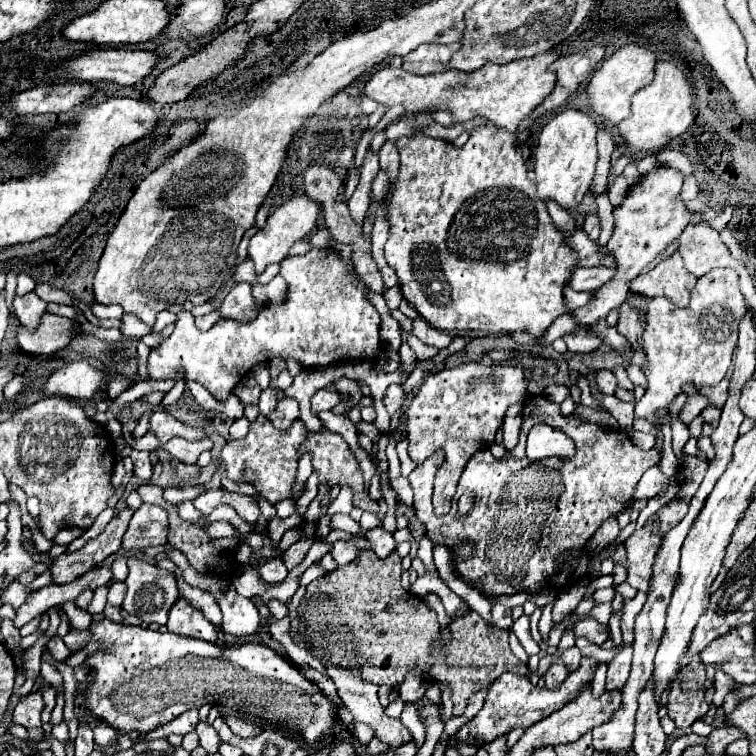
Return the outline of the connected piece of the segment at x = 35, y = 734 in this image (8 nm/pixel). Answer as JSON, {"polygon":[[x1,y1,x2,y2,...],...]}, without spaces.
{"polygon":[[41,690,29,692,19,698,15,710,13,710,13,722,21,724,29,730,29,740,41,740,43,728,41,728,41,712,45,708]]}

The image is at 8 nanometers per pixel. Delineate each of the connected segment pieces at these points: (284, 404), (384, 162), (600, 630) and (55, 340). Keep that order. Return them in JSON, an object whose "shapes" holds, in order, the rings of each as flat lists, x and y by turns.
{"shapes":[[[285,396,283,400,279,400,277,408,273,414,269,414,269,420,275,424,275,428,289,428,289,424,299,416,299,404,295,398]],[[385,142,379,152,379,164,381,170,385,172,388,179,393,182,399,170,399,154,393,142]],[[585,618,573,624,573,628,569,628,573,632,575,638,587,638,593,644,603,644,607,640,607,626,599,624,593,618]],[[45,314,45,316,41,316,41,324,33,330,19,324,17,342,25,352,51,354,69,344,71,332,73,332,73,322,69,318]]]}

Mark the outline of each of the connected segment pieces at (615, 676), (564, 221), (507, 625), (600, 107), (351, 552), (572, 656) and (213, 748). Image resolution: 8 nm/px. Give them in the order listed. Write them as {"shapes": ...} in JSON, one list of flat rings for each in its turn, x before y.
{"shapes":[[[621,642,619,646,615,646,615,656,609,662,609,672,607,672,607,688,621,688,629,676,629,668,631,668,631,654,633,648,631,644]],[[550,200,546,202,547,210,553,223,560,232,571,232,575,229,575,220,572,214,563,209,557,202]],[[494,604,491,610,494,626,503,630,509,630,513,624,510,608,502,604]],[[627,44,627,46,619,48,611,58,601,62,601,66,595,70,595,74,589,80,587,92,589,92,589,100,591,100,591,110,595,114,599,114,603,118,603,122,609,122,613,126,619,124,623,118,629,116,631,96,653,80,655,64,657,64,655,52,647,50,643,44]],[[337,540,333,546,331,546,331,556,335,558,335,562,341,566,341,564,347,564,351,562,355,556,357,556,357,546,349,544,347,540]],[[573,646,573,648,569,648,569,650,565,650,565,652,563,652,561,660,567,664,569,672,573,672,573,670,577,670,577,664,581,662,581,652]],[[199,722,195,732,197,732,199,740,201,740,201,746,203,746,209,754,218,752,221,745,221,738,219,738,217,730,215,730,212,725,207,724,207,722]]]}

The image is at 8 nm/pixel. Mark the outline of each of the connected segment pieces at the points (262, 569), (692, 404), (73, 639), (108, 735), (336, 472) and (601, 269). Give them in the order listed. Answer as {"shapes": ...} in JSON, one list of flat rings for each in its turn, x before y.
{"shapes":[[[259,558,259,560,255,560,255,564,251,564,251,568,259,574,261,580,271,582,271,584,281,582,287,576,287,568,283,566,283,562,279,558,271,558,271,560]],[[703,396,687,398,685,406,683,406,681,412,679,412,681,422,683,422,683,424,689,424,689,422,691,422,695,416,699,416,699,412,701,412,703,408,707,408,707,406,709,406,709,402,707,402,707,398,703,398]],[[88,629,83,631,74,630,70,631,62,640,72,652,77,652,90,641,91,637,92,635]],[[101,722,101,724,95,726,95,742,101,744,101,746,111,744,111,742,117,740,121,734,123,734,123,732,117,732,115,728,111,728,111,726,105,724,105,722]],[[321,430,321,432,309,432,309,436,305,438,303,446,299,448,299,454,303,452,309,452,313,456,313,468,319,472,319,482,321,484,329,484,329,486,351,486,353,492,355,492,355,498,353,498,353,504,359,506,361,510,371,510,371,512,377,512,379,506,377,502,373,502,371,498,363,498,363,476,361,476,361,468,359,468,359,462,355,460,353,452,349,450,347,442,339,436,339,434,333,434,329,430]],[[597,266,597,268,575,268,569,286,577,292,589,292,589,290,597,290,601,288,601,284,609,282,613,278,613,268,605,268,605,266]]]}

